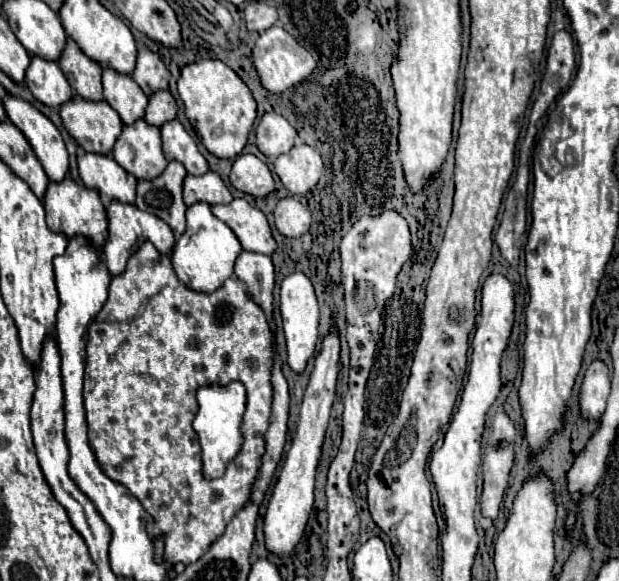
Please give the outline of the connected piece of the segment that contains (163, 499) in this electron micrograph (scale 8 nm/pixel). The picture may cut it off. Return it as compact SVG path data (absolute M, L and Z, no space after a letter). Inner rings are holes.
M146 241L144 245L140 245L140 249L128 259L126 271L120 277L114 277L110 281L110 289L108 289L108 301L102 307L102 311L96 315L94 323L88 329L88 345L86 345L86 375L84 375L84 405L86 405L86 421L88 421L88 437L90 437L90 445L94 447L96 459L100 457L100 467L104 469L104 473L122 483L124 487L130 489L130 493L142 503L142 507L154 517L154 525L150 525L150 533L152 535L166 535L166 543L164 543L164 557L170 563L178 563L182 561L184 565L190 565L194 561L198 561L210 547L210 543L224 533L226 525L230 523L230 519L234 517L234 513L250 499L250 489L254 485L256 479L256 471L260 467L260 457L264 453L264 433L268 429L268 417L270 417L270 401L272 401L272 385L270 385L270 367L272 367L272 333L268 327L268 321L264 317L264 311L246 295L246 287L244 283L240 283L236 277L228 279L220 289L216 289L214 293L196 293L190 291L174 273L172 263L168 259L168 255L162 255L156 251L156 247ZM228 381L242 381L248 393L248 403L246 403L246 413L244 413L244 423L242 423L242 433L244 433L244 447L238 453L238 457L228 465L224 477L214 479L214 481L206 481L202 477L202 463L200 463L200 443L198 443L198 435L192 429L192 419L198 411L198 403L196 403L196 389L202 385L210 385L210 383L228 383Z

